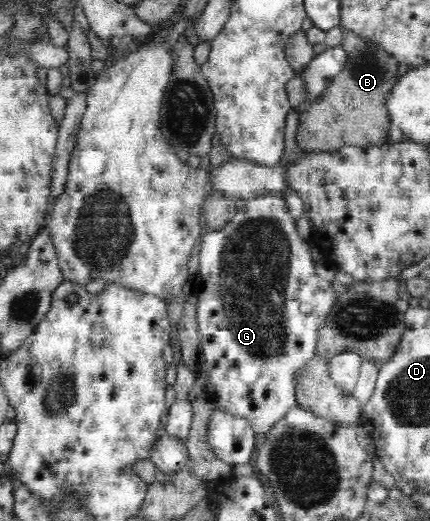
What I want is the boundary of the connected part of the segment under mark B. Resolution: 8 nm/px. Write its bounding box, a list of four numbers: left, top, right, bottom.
[297,25,401,150]

